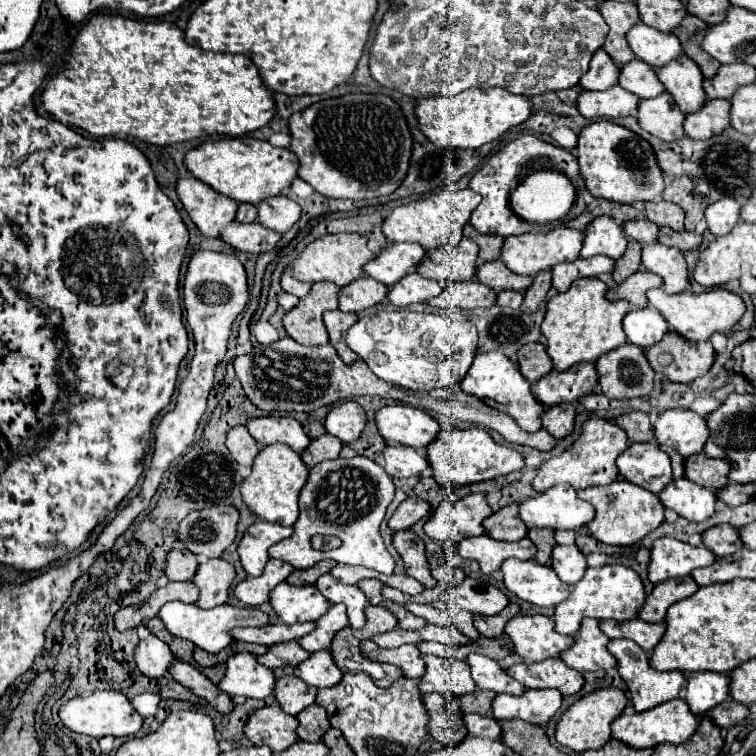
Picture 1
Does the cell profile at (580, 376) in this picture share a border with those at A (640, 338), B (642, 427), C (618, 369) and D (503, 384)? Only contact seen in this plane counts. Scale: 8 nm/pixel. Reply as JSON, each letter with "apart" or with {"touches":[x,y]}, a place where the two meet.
{"A":"apart","B":"apart","C":{"touches":[598,376]},"D":{"touches":[535,397]}}

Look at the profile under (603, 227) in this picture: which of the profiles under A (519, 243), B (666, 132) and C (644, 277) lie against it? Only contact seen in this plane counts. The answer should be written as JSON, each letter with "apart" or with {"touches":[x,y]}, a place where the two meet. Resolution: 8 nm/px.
{"A":{"touches":[582,242]},"B":"apart","C":"apart"}

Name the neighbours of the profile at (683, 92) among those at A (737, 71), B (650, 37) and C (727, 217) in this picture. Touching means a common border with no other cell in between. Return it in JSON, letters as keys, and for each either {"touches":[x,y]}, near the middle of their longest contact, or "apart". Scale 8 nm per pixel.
{"A":{"touches":[703,88]},"B":{"touches":[668,62]},"C":"apart"}

